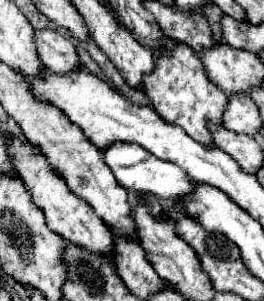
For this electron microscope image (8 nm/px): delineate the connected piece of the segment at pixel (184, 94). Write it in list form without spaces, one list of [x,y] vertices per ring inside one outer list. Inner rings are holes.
[[[167,38],[167,44],[161,50],[155,50],[155,68],[151,74],[143,76],[141,86],[161,118],[181,126],[193,140],[213,146],[207,120],[213,120],[215,124],[223,122],[221,116],[227,106],[227,94],[223,94],[217,86],[213,86],[213,82],[209,82],[209,78],[205,78],[205,70],[201,70],[197,54],[187,44]]]

